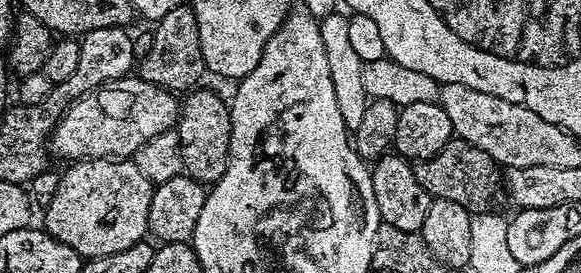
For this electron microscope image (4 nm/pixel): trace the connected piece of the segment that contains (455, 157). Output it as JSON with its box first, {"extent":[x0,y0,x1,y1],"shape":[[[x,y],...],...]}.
{"extent":[413,139,500,211],"shape":[[[452,139],[436,155],[427,161],[413,162],[416,179],[430,192],[434,199],[452,199],[452,203],[460,203],[460,207],[471,211],[486,211],[491,208],[490,200],[500,193],[500,166],[487,153],[472,147],[466,141]]]}

